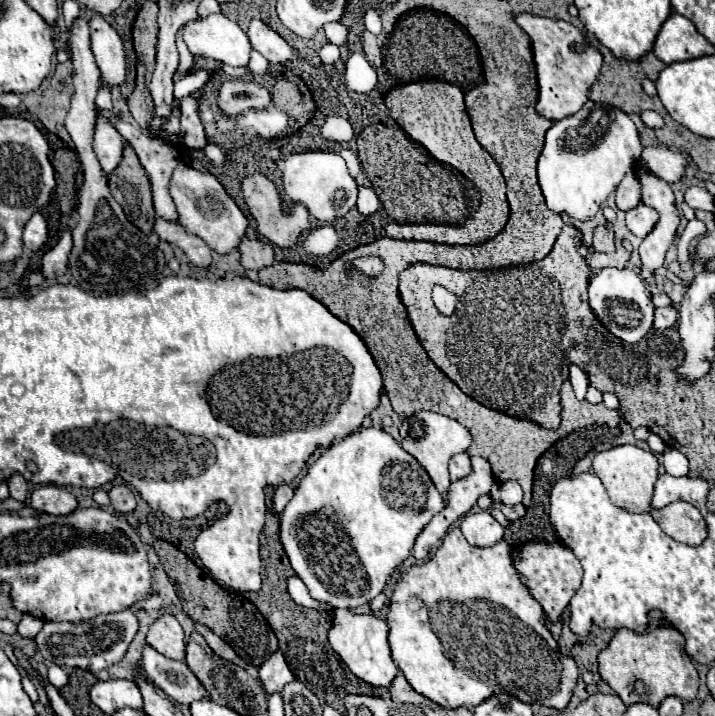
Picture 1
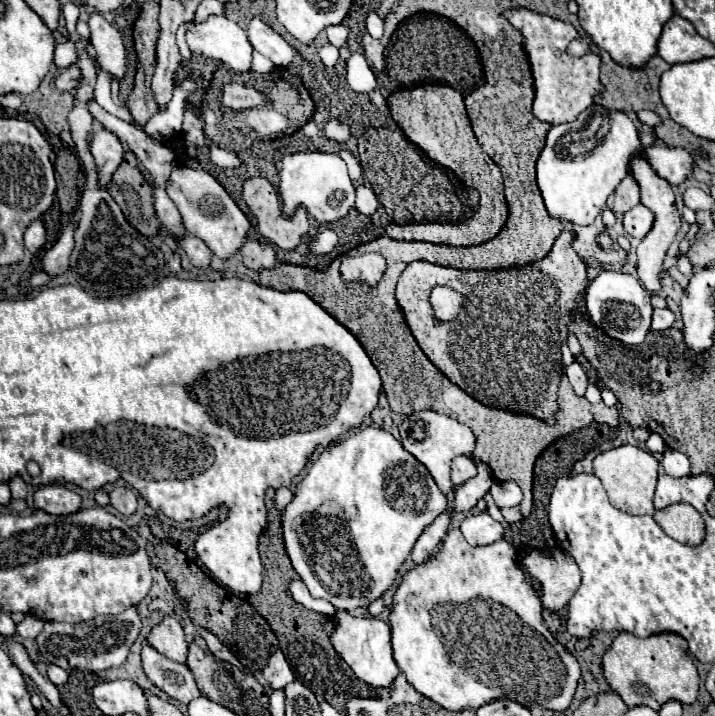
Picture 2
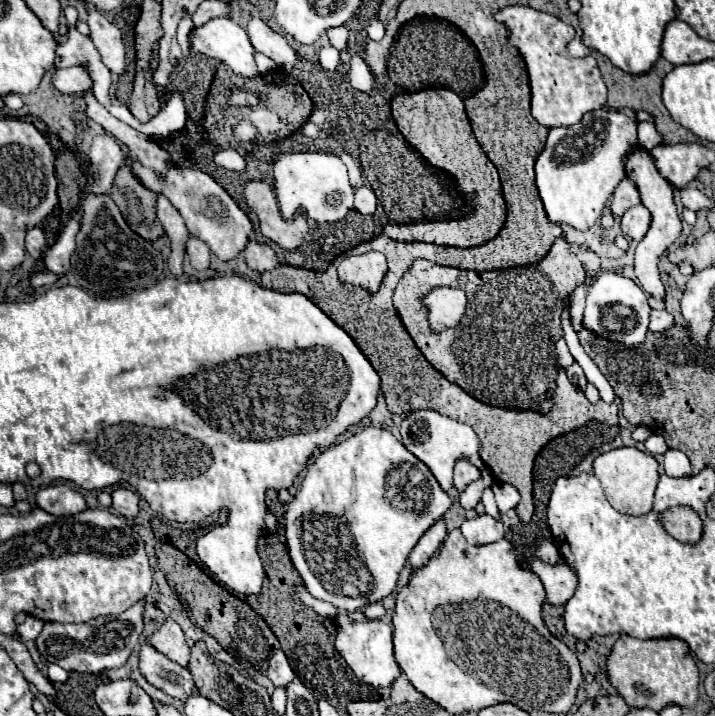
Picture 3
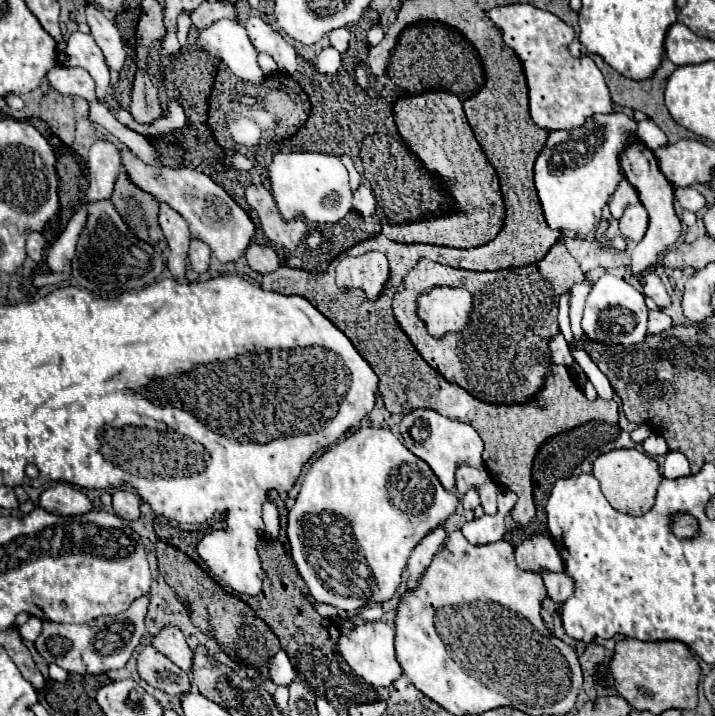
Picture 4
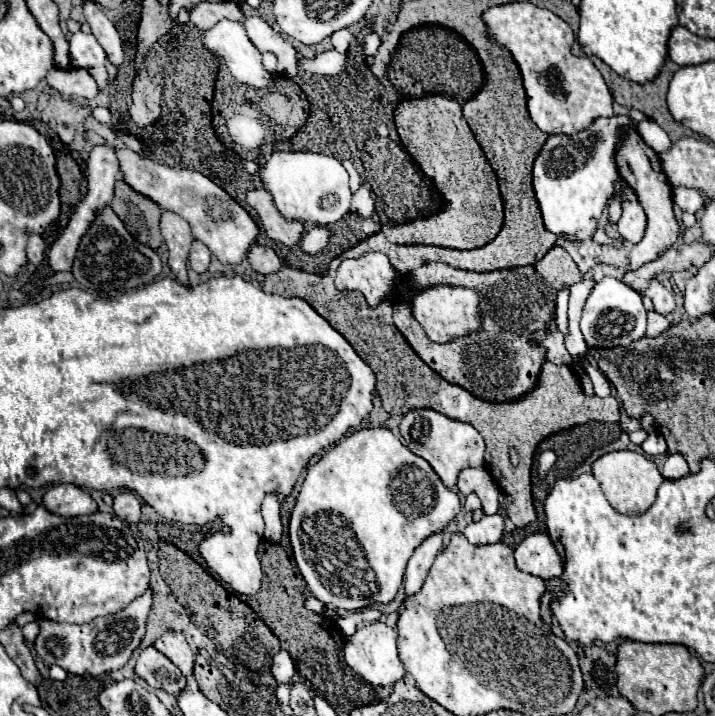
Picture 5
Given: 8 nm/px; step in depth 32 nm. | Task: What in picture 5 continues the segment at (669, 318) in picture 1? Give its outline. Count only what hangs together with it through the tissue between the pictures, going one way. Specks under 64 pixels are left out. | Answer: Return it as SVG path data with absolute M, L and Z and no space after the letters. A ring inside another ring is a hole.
M654 310L648 312L648 330L646 330L646 336L656 338L656 336L660 336L668 326L670 326L670 322L668 322L666 316L656 314Z

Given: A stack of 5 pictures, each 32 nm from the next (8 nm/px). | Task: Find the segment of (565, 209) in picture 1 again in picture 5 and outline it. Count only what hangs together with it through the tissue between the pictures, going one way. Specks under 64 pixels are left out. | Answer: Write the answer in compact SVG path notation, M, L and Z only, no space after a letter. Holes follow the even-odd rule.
M626 116L598 118L590 130L576 136L548 136L546 144L534 160L532 186L542 212L544 228L556 236L568 238L572 244L590 240L596 232L596 222L614 194L614 180L620 178L614 154L620 132L634 126Z

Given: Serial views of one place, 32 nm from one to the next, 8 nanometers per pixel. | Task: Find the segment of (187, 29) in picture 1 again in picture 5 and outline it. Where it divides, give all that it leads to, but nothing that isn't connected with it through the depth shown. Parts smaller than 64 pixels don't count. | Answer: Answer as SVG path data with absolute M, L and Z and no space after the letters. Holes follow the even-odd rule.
M220 20L212 30L204 34L204 46L222 56L228 64L230 74L252 88L274 86L274 74L264 68L260 50L250 42L244 26L232 20Z

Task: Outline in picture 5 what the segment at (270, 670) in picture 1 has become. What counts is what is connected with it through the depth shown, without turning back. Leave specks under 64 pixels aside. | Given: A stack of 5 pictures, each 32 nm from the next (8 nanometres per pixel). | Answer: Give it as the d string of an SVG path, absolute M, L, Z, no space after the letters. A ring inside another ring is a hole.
M280 650L280 652L274 656L272 674L274 674L274 678L276 678L278 684L288 684L288 682L292 682L294 674L296 674L296 668L294 668L292 656L290 656L286 650Z

